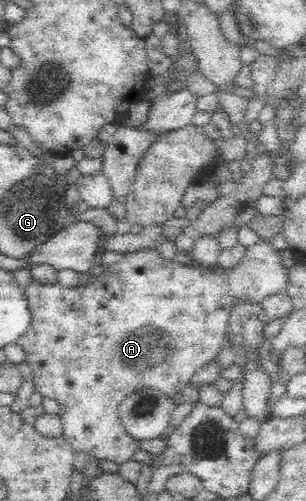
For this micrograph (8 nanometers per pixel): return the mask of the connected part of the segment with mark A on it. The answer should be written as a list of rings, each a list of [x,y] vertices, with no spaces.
[[[267,240],[252,243],[252,245],[244,249],[242,259],[234,267],[228,267],[228,269],[222,267],[218,271],[210,271],[203,266],[198,266],[196,263],[180,264],[174,259],[164,259],[160,257],[158,247],[140,249],[124,254],[124,257],[118,263],[104,267],[104,272],[98,277],[93,277],[91,283],[86,285],[64,287],[58,283],[41,283],[33,278],[26,287],[21,287],[21,292],[30,312],[31,324],[29,329],[17,339],[16,343],[24,350],[25,360],[31,366],[33,372],[31,381],[35,387],[35,392],[40,393],[44,398],[55,400],[60,405],[58,415],[63,426],[63,436],[68,439],[73,450],[81,451],[81,453],[84,451],[99,460],[124,464],[126,461],[130,461],[135,452],[138,451],[138,441],[130,437],[122,428],[118,411],[120,403],[129,394],[144,391],[145,389],[161,392],[164,396],[172,399],[178,394],[183,394],[184,389],[190,385],[190,381],[197,371],[207,365],[209,361],[213,361],[216,355],[220,353],[225,339],[224,323],[228,321],[234,305],[236,303],[259,304],[266,297],[286,290],[289,284],[290,268],[284,267],[282,257],[280,257],[280,250],[274,249],[272,243]]]

